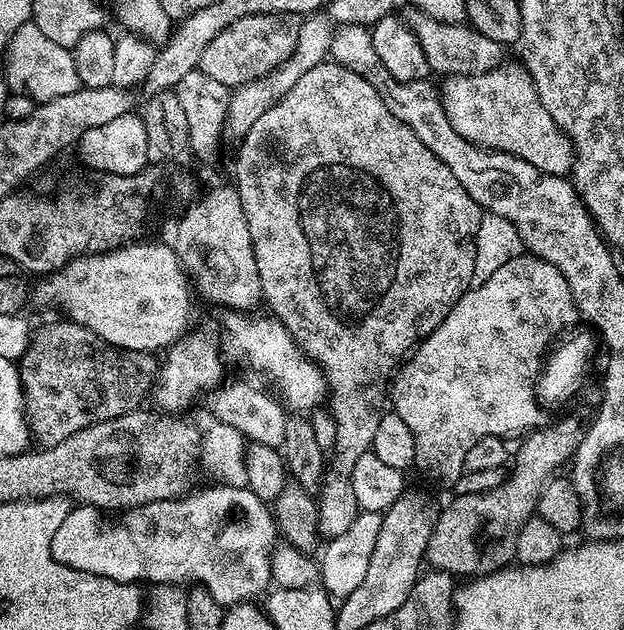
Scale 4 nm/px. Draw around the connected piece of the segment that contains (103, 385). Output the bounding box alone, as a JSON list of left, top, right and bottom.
[21,319,159,447]

